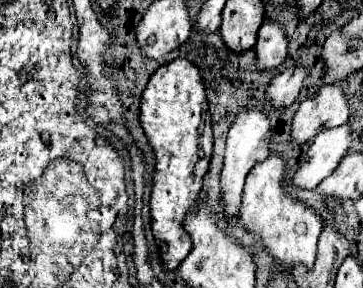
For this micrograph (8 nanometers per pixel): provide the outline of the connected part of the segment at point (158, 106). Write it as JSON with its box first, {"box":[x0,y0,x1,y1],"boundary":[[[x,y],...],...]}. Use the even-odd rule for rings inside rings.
{"box":[140,59,212,271],"boundary":[[[174,59],[172,63],[158,67],[142,93],[140,123],[156,153],[154,189],[150,197],[152,233],[158,241],[164,269],[172,271],[192,247],[182,221],[198,199],[202,177],[208,171],[212,157],[212,117],[208,113],[206,87],[200,69],[188,59]]]}

